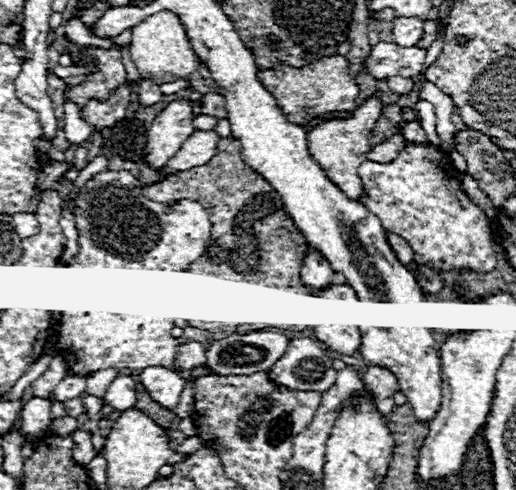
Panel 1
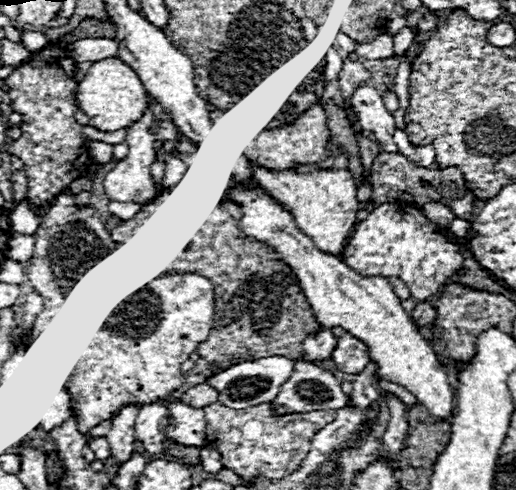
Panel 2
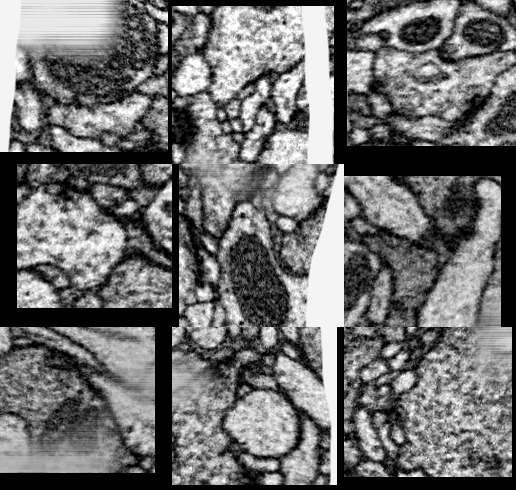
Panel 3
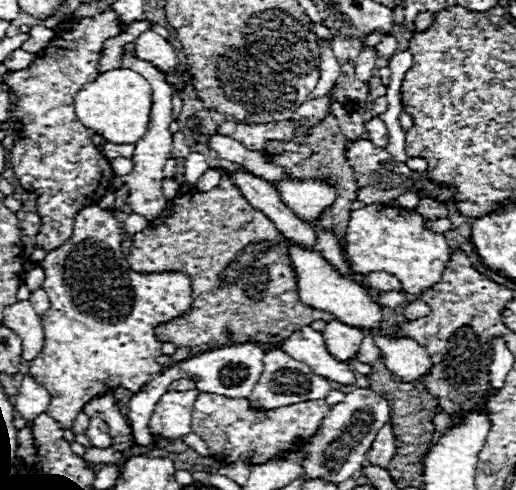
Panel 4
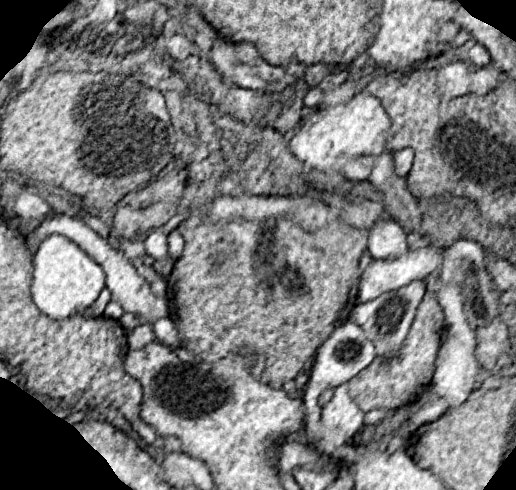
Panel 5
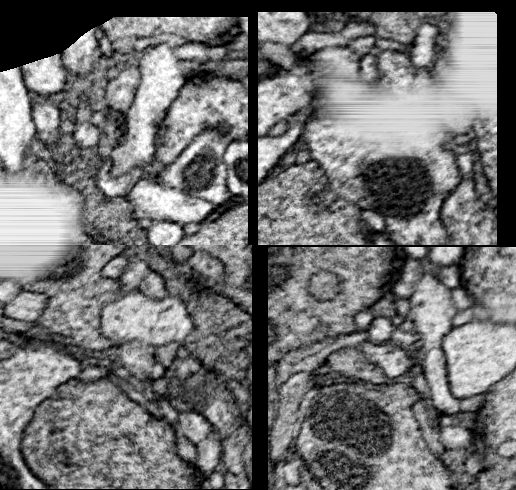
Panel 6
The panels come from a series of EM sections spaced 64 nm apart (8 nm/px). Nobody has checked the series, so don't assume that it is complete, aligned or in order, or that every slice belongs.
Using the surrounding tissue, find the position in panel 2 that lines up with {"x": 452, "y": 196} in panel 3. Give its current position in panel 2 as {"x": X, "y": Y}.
{"x": 465, "y": 353}

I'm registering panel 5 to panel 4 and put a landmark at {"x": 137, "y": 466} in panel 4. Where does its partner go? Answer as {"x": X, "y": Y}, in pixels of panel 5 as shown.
{"x": 359, "y": 472}

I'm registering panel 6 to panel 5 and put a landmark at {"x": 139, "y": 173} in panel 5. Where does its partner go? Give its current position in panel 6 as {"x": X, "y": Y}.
{"x": 356, "y": 392}

